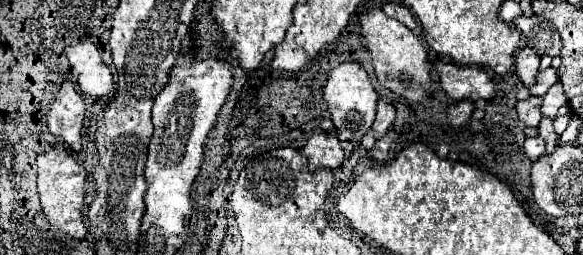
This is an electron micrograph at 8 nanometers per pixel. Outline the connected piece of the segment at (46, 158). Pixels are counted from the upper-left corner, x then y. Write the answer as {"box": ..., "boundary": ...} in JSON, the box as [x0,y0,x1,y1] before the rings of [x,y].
{"box":[36,143,86,239],"boundary":[[[56,143],[48,153],[38,155],[36,167],[38,167],[38,193],[40,193],[44,215],[54,227],[60,227],[64,233],[82,239],[86,235],[86,225],[82,219],[82,207],[86,197],[84,195],[86,169],[66,151],[62,143]]]}

